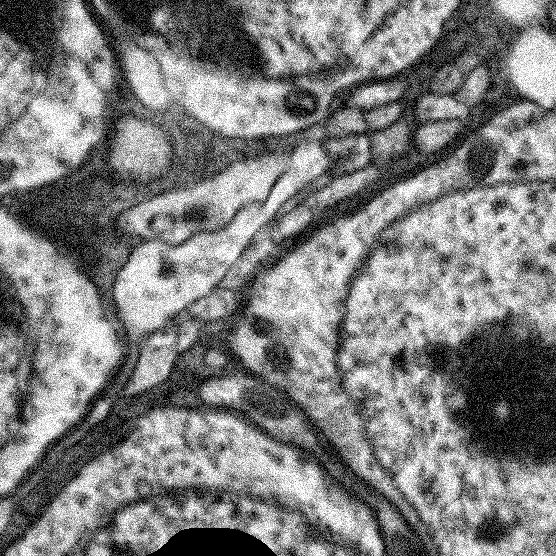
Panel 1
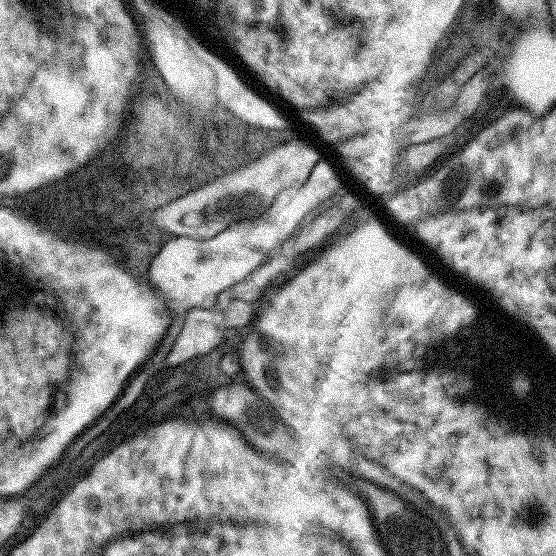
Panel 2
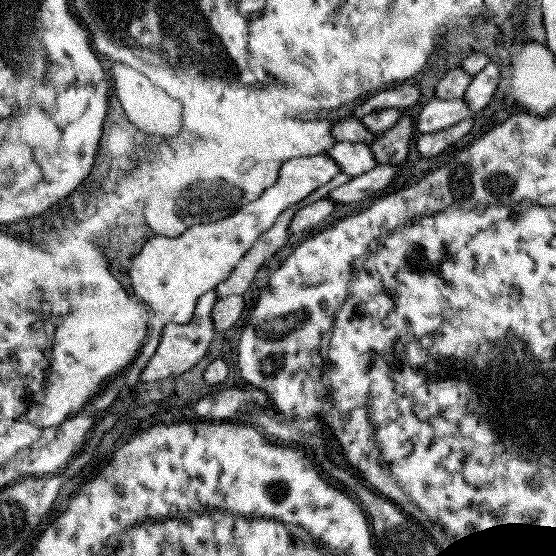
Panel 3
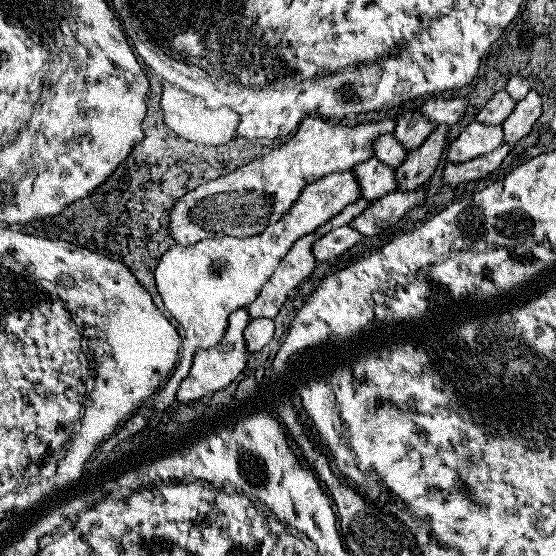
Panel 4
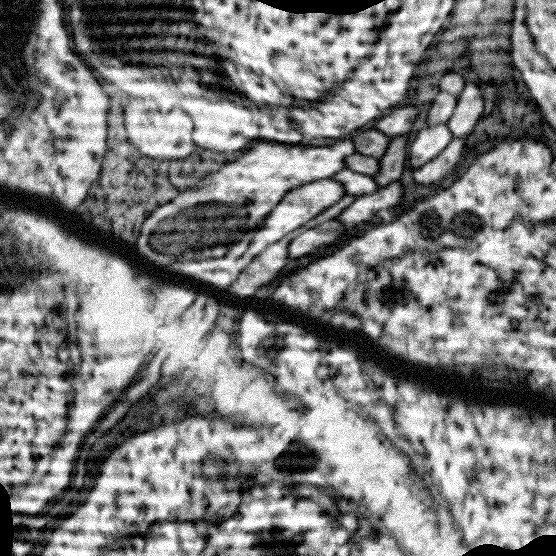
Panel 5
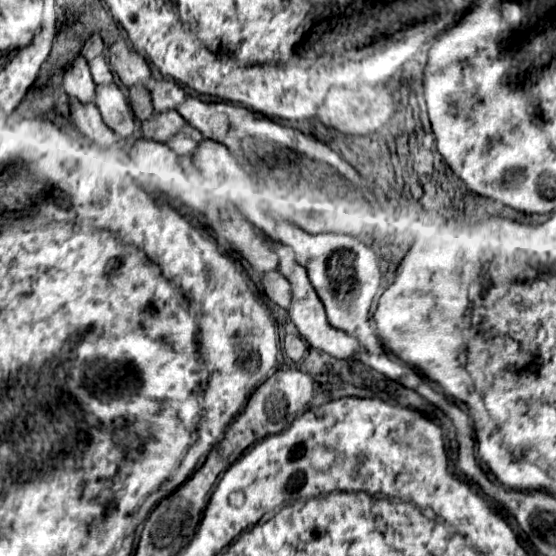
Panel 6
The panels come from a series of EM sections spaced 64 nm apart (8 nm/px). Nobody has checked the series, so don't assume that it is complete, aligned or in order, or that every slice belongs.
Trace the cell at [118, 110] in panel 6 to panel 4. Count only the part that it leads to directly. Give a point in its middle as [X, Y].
[478, 139]

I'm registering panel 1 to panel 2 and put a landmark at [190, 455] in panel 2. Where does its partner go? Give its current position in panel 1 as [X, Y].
[188, 431]

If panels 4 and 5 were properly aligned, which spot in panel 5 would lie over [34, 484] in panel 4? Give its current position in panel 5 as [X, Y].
[24, 483]

